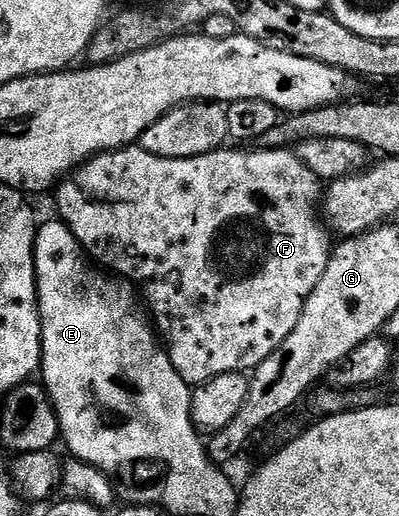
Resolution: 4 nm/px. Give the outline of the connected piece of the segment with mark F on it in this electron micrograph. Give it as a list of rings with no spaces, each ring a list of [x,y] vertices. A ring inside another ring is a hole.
[[[127,147],[122,151],[111,151],[106,155],[99,155],[94,159],[88,160],[86,163],[80,165],[78,169],[74,170],[74,172],[72,172],[66,179],[60,180],[57,185],[59,194],[56,195],[55,201],[57,204],[59,204],[60,214],[58,213],[58,216],[61,218],[63,224],[71,228],[71,234],[73,234],[74,237],[77,238],[80,245],[83,246],[84,250],[86,250],[86,252],[90,254],[90,256],[94,258],[94,260],[98,262],[98,264],[102,266],[104,270],[110,271],[112,274],[126,279],[132,286],[134,286],[136,290],[138,290],[137,288],[139,288],[140,291],[143,292],[143,297],[145,300],[147,300],[148,307],[151,308],[152,318],[150,317],[150,320],[153,322],[154,328],[157,330],[158,336],[161,338],[162,344],[165,346],[165,352],[168,359],[171,360],[173,367],[181,375],[181,379],[187,382],[188,386],[191,387],[204,385],[206,381],[212,381],[214,377],[220,377],[221,375],[225,375],[226,373],[237,373],[240,371],[254,370],[255,366],[259,365],[263,360],[265,360],[265,358],[269,356],[270,353],[277,351],[277,347],[281,347],[281,343],[289,335],[289,331],[293,331],[293,327],[297,327],[297,319],[299,318],[301,311],[305,307],[307,296],[311,294],[313,287],[319,282],[321,275],[323,274],[325,267],[327,266],[327,258],[329,256],[329,245],[327,249],[328,230],[326,228],[324,228],[325,230],[323,230],[322,227],[319,226],[318,219],[315,218],[315,200],[317,200],[318,197],[320,200],[321,189],[319,193],[320,182],[317,180],[314,171],[306,165],[302,158],[292,152],[292,150],[290,153],[290,148],[255,148],[259,147],[224,147],[221,149],[215,149],[214,151],[212,151],[212,153],[206,153],[205,155],[201,155],[200,157],[190,157],[189,159],[165,159],[164,157],[158,157],[157,155],[149,155],[149,151],[145,151],[144,149],[140,149],[138,147]]]

